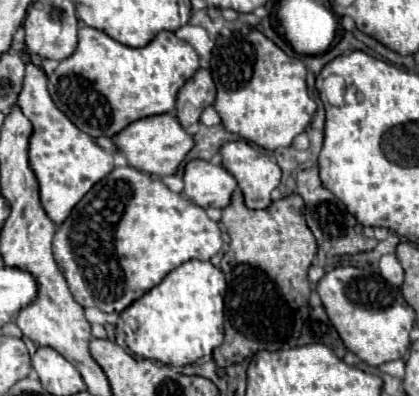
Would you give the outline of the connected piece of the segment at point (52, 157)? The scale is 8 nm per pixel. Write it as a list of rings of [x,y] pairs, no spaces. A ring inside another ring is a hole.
[[[26,64],[24,88],[16,106],[32,122],[32,136],[28,142],[30,168],[38,180],[40,202],[50,220],[60,226],[70,210],[84,198],[84,194],[114,170],[114,154],[102,150],[86,132],[76,128],[64,112],[60,112],[46,88],[48,76],[36,64]]]

